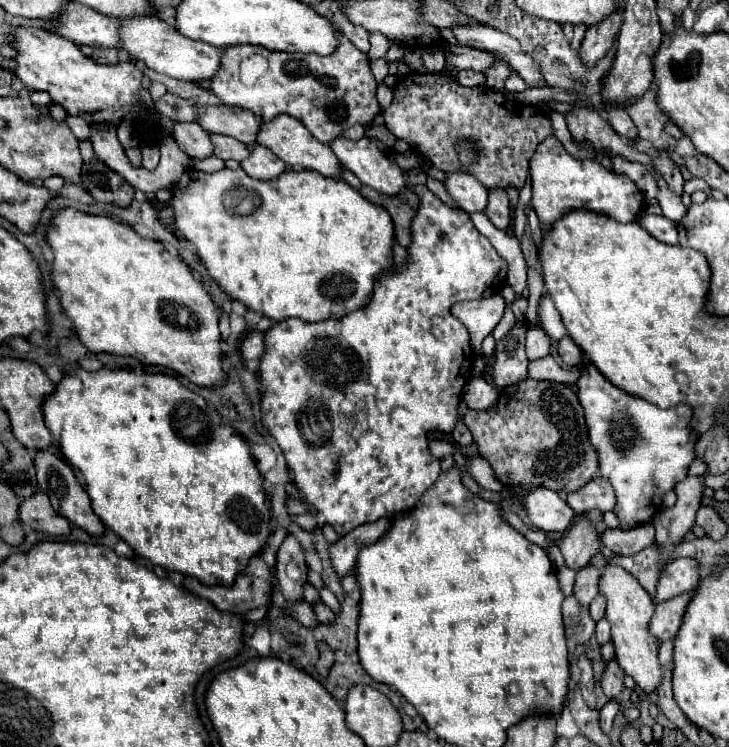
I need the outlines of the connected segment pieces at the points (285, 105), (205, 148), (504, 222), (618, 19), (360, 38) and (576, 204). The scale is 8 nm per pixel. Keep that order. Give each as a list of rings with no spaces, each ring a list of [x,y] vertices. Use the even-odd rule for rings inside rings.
[[[340,33],[340,45],[338,49],[328,55],[320,57],[314,53],[278,53],[278,51],[266,51],[262,47],[254,45],[236,45],[224,51],[222,67],[216,73],[216,77],[210,81],[210,89],[216,97],[222,99],[224,105],[230,107],[242,107],[252,111],[262,121],[272,121],[282,113],[288,113],[290,117],[302,121],[306,129],[322,143],[332,143],[336,137],[340,137],[348,127],[362,123],[368,125],[382,109],[376,101],[376,79],[370,71],[370,61],[366,55],[362,55],[348,39]],[[244,59],[260,59],[260,75],[254,79],[254,85],[246,85],[240,81],[240,61]]]
[[[196,121],[194,123],[176,123],[174,139],[176,139],[178,147],[194,159],[206,159],[206,157],[214,155],[210,133],[204,131]]]
[[[490,189],[490,201],[488,201],[486,215],[498,229],[508,227],[510,209],[508,209],[508,195],[504,189]]]
[[[616,11],[616,15],[610,15],[600,25],[588,27],[584,41],[580,45],[580,59],[586,67],[594,67],[612,47],[612,43],[618,37],[622,25],[622,11]]]
[[[342,19],[342,21],[340,21],[340,29],[342,29],[342,33],[344,33],[344,35],[346,35],[362,53],[368,53],[370,41],[368,41],[368,31],[366,31],[364,27],[354,25],[354,23]]]
[[[552,135],[544,139],[532,161],[530,161],[530,175],[532,175],[532,201],[542,231],[548,231],[562,215],[570,213],[572,209],[584,209],[592,213],[604,213],[614,221],[628,223],[634,221],[636,215],[644,209],[644,195],[638,187],[622,175],[614,175],[604,169],[594,159],[574,159],[566,153],[562,143]]]

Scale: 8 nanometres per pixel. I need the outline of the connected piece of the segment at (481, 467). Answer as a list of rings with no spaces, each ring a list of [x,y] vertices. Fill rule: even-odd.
[[[474,457],[474,459],[470,459],[470,463],[468,463],[466,467],[468,467],[468,473],[474,477],[474,481],[476,481],[482,489],[486,489],[486,491],[496,491],[496,493],[500,493],[500,491],[504,489],[504,485],[498,483],[498,479],[494,477],[494,471],[492,471],[492,467],[488,465],[486,459]]]

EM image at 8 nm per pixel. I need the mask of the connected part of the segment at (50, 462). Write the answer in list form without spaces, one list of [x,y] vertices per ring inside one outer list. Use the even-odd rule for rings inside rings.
[[[46,449],[46,451],[36,451],[34,461],[36,461],[36,475],[38,475],[40,491],[50,497],[52,507],[54,507],[62,517],[66,517],[70,523],[78,525],[80,529],[84,529],[86,533],[90,533],[90,535],[94,535],[94,537],[100,537],[100,535],[104,533],[104,523],[102,523],[100,517],[96,517],[96,513],[92,511],[92,507],[90,507],[90,497],[88,497],[86,489],[78,483],[72,467],[70,467],[62,457],[58,457],[56,453],[52,453],[50,449]]]

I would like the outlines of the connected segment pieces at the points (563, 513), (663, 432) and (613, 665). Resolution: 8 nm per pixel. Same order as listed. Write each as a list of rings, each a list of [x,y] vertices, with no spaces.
[[[538,487],[528,491],[524,497],[518,497],[522,507],[526,509],[530,521],[546,533],[562,533],[570,525],[574,511],[572,507],[560,499],[560,495],[552,489]]]
[[[592,363],[582,369],[578,379],[578,399],[584,407],[584,417],[590,433],[592,445],[598,449],[600,457],[600,475],[606,477],[616,491],[616,509],[614,513],[622,521],[622,529],[630,529],[632,523],[646,523],[648,517],[656,515],[662,505],[662,495],[682,479],[686,479],[688,465],[694,461],[694,445],[696,435],[692,433],[688,421],[692,419],[692,409],[686,405],[676,405],[668,409],[660,409],[654,403],[648,403],[638,397],[630,397],[628,393],[614,387]]]
[[[612,659],[610,663],[606,663],[604,675],[602,675],[602,689],[606,693],[608,699],[618,697],[618,693],[622,691],[622,681],[624,681],[624,669],[616,663],[616,659]]]

